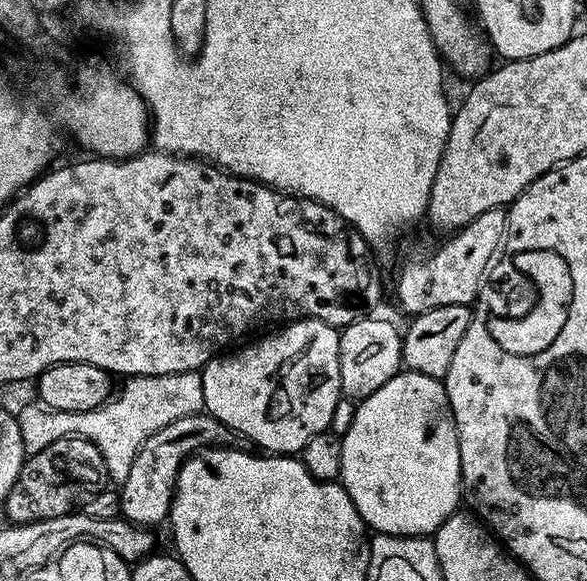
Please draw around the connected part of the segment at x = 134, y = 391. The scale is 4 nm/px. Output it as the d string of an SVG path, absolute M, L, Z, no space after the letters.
M177 372L159 376L131 376L122 389L98 408L83 412L55 412L37 403L17 413L20 435L27 453L44 450L52 442L67 436L82 436L100 450L110 480L121 482L128 478L138 451L160 430L180 418L199 415L205 409L204 386L198 372Z

